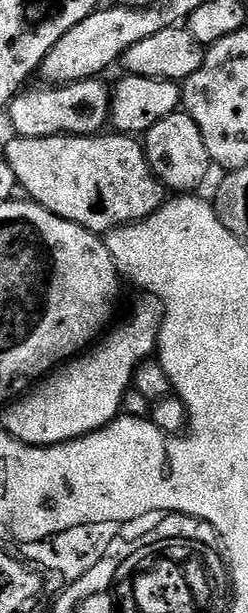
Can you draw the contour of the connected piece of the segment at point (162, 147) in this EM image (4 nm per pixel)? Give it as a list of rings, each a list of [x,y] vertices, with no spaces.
[[[176,112],[161,120],[161,124],[153,124],[145,135],[147,163],[155,173],[156,178],[163,183],[168,191],[179,196],[187,196],[207,182],[207,177],[213,171],[213,163],[209,156],[209,148],[205,148],[205,140],[201,140],[201,128],[186,112]]]

